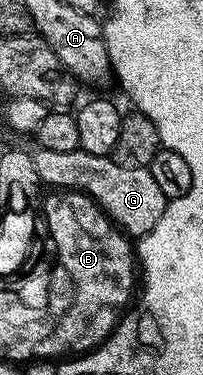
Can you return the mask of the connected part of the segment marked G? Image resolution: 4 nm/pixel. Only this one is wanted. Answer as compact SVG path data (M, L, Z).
M36 147L31 152L33 166L44 185L52 184L55 190L85 192L128 237L142 238L157 226L161 214L165 214L168 201L157 187L150 167L130 168L121 166L110 156L98 156L85 151L62 152Z

